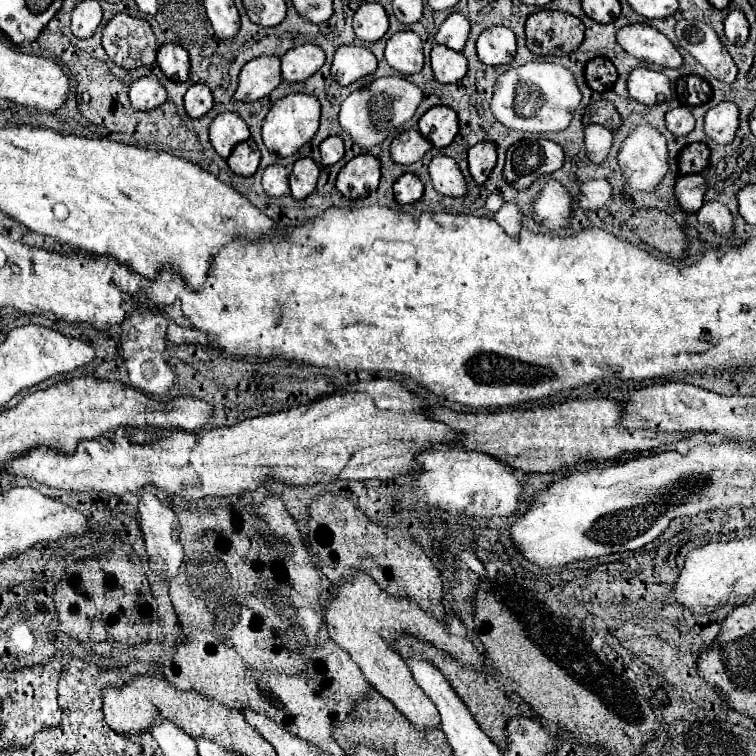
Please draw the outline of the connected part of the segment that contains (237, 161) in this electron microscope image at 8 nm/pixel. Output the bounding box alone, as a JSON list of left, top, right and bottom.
[228,138,260,176]

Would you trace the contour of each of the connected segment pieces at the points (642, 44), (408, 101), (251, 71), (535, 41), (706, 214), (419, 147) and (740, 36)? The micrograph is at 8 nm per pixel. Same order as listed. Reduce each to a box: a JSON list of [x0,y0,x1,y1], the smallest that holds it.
[[616,24,682,68],[340,76,422,150],[234,56,282,102],[526,10,584,54],[698,202,734,236],[390,130,432,164],[724,8,748,44]]

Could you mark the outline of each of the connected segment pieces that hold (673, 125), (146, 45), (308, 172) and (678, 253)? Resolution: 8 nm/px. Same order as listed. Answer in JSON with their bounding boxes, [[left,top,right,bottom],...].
[[666,106,694,136],[102,14,158,70],[290,158,320,200],[628,210,688,260]]

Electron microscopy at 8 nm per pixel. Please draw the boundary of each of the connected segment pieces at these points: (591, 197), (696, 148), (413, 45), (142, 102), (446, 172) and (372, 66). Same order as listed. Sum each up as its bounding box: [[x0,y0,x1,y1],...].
[[578,178,612,210],[680,142,710,174],[386,32,422,76],[130,74,168,110],[430,156,468,196],[332,46,376,86]]

